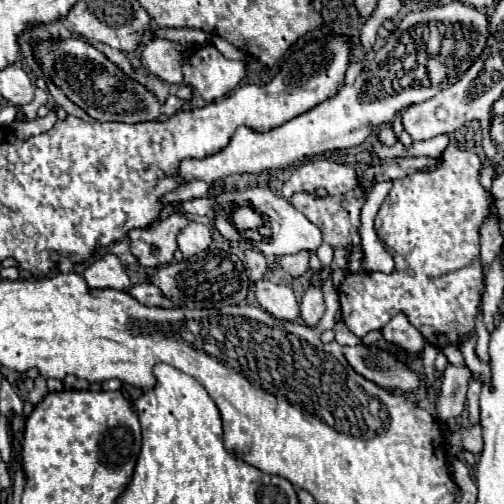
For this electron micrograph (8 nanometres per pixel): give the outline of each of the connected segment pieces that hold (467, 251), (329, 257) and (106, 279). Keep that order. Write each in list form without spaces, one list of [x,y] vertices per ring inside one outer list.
[[[451,140],[439,158],[439,166],[431,172],[415,172],[411,176],[393,180],[389,196],[383,200],[375,216],[375,232],[383,246],[391,252],[397,272],[385,276],[381,272],[347,274],[339,286],[340,310],[345,326],[359,338],[369,330],[383,328],[397,312],[405,312],[409,322],[433,346],[457,344],[475,326],[477,306],[483,292],[483,270],[479,264],[479,226],[489,214],[493,200],[479,184],[481,162],[477,154],[463,150]]]
[[[323,243],[317,250],[316,254],[320,259],[323,268],[327,268],[331,265],[333,260],[334,249],[326,243]]]
[[[103,254],[97,260],[93,260],[83,272],[83,278],[89,288],[115,288],[115,290],[131,288],[129,276],[125,274],[115,254]]]

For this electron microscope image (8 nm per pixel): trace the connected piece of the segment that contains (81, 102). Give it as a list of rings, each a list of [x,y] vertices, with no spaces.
[[[47,38],[31,42],[33,56],[45,74],[73,104],[99,122],[155,122],[163,118],[163,102],[143,84],[127,76],[103,52],[81,38]]]

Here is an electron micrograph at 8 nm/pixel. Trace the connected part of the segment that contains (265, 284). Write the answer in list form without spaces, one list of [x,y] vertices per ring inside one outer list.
[[[255,280],[253,294],[261,308],[265,308],[271,316],[281,320],[297,320],[297,300],[289,286],[279,286],[269,280]]]

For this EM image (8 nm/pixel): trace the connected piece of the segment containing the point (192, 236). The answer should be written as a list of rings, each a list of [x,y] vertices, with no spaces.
[[[189,222],[177,236],[179,242],[179,250],[183,252],[185,258],[195,256],[199,252],[205,252],[211,246],[211,232],[207,226],[199,224],[199,222]]]

